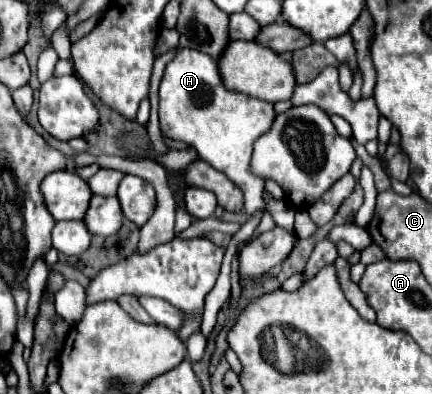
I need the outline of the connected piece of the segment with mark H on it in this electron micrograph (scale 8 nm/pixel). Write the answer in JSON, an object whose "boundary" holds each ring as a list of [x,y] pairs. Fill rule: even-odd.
{"boundary":[[[181,49],[167,65],[159,85],[159,121],[163,137],[191,145],[203,161],[223,171],[243,189],[243,211],[247,217],[265,207],[261,197],[265,179],[251,171],[251,153],[253,143],[265,135],[275,121],[273,103],[227,89],[219,73],[219,63],[211,55],[197,49]]]}

